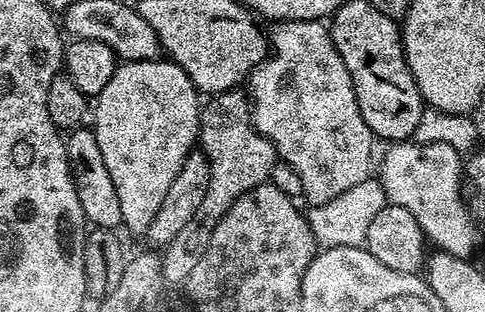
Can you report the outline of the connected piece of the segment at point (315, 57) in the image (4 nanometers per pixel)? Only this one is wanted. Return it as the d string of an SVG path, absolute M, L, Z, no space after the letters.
M322 21L275 22L269 30L269 50L266 60L256 68L249 79L251 120L256 130L275 145L276 155L282 161L297 168L301 176L303 198L311 206L325 204L341 196L348 188L361 184L361 180L372 177L371 129L361 116L357 96L353 92L353 80L345 60L337 52L331 39L331 31Z

